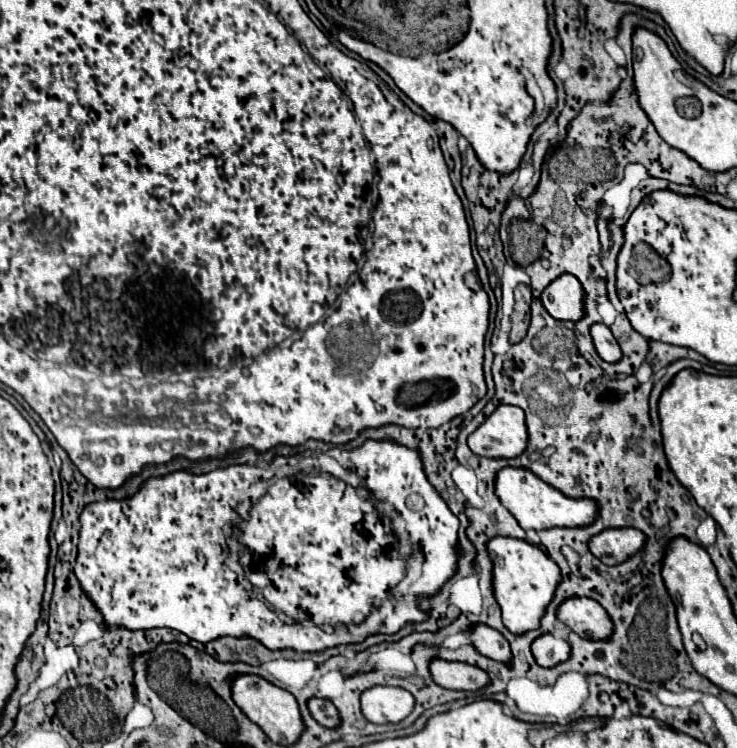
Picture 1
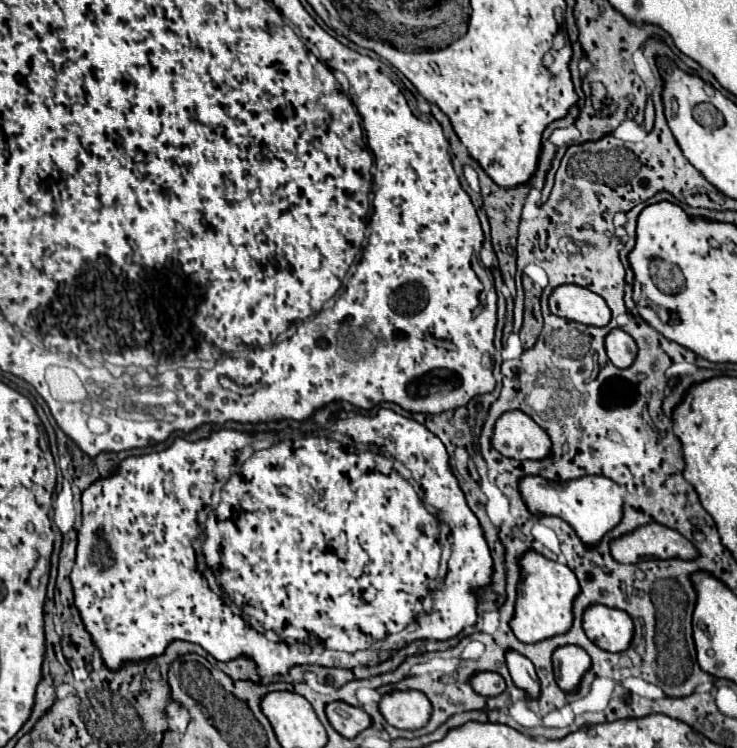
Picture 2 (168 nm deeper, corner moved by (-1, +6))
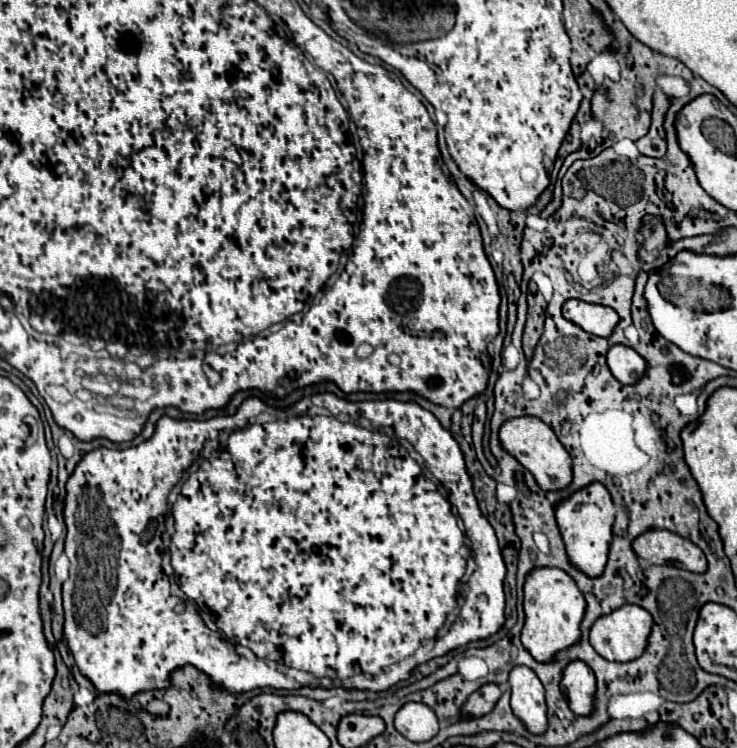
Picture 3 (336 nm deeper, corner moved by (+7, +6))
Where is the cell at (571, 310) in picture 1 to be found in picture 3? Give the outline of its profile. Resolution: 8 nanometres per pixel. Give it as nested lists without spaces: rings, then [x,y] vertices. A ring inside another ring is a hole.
[[[567,300],[563,306],[563,316],[573,324],[581,326],[585,332],[595,336],[611,336],[619,316],[613,308],[601,304],[589,304],[583,300]]]

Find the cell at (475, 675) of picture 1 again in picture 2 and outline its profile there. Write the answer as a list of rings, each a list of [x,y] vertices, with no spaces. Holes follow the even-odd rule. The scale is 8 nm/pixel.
[[[479,672],[471,678],[471,686],[481,696],[499,696],[505,690],[505,680],[493,672]]]

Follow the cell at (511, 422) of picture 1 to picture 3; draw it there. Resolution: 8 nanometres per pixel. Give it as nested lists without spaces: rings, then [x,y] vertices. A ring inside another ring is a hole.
[[[535,416],[509,418],[503,422],[503,426],[499,430],[499,438],[501,438],[501,446],[505,446],[505,450],[509,454],[513,454],[513,458],[517,458],[535,476],[537,484],[543,490],[561,490],[561,488],[569,486],[571,458],[569,458],[567,450],[563,448],[563,444],[557,440],[557,436],[553,434],[553,430],[547,424],[543,424],[539,418],[535,418]]]

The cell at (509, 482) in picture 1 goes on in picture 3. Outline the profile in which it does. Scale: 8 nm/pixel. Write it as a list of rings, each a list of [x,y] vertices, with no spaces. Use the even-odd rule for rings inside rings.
[[[591,482],[589,486],[573,492],[569,498],[561,500],[555,506],[555,516],[557,516],[557,524],[559,524],[559,530],[565,540],[569,560],[587,576],[593,576],[593,578],[599,576],[607,562],[611,526],[615,522],[615,506],[611,502],[609,490],[599,482]]]

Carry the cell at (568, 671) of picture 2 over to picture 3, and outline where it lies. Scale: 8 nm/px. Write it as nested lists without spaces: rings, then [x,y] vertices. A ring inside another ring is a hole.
[[[569,662],[561,674],[561,690],[567,696],[569,708],[575,714],[589,714],[593,710],[593,692],[595,692],[595,674],[585,666],[585,662]]]

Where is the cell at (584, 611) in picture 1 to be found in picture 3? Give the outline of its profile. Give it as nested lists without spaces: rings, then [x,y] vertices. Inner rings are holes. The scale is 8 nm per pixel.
[[[625,604],[619,610],[605,614],[601,618],[597,618],[597,622],[593,622],[593,626],[589,630],[589,642],[595,648],[595,652],[601,654],[603,658],[615,660],[615,662],[629,662],[643,654],[651,626],[653,626],[653,618],[647,610],[643,610],[637,604]]]

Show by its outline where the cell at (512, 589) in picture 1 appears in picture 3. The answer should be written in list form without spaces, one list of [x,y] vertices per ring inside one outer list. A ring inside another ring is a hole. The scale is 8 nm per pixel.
[[[537,568],[529,572],[523,586],[523,610],[525,624],[521,630],[521,642],[539,662],[551,660],[557,650],[567,648],[581,638],[579,624],[585,614],[585,600],[575,580],[561,568]]]

